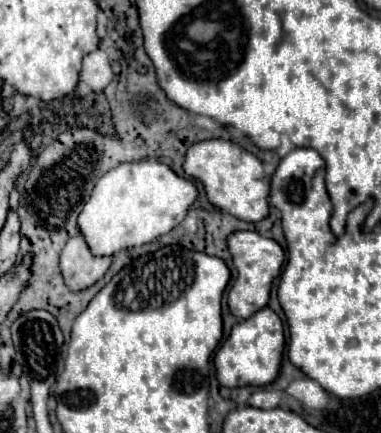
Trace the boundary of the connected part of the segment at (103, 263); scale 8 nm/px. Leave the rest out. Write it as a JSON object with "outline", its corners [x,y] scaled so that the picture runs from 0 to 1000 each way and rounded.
{"outline":[[[218,540],[192,545],[171,564],[165,587],[160,587],[160,628],[165,628],[171,656],[192,674],[244,661],[260,642],[276,637],[281,619],[291,614],[291,600],[297,600],[297,591],[286,591],[286,596],[244,591]]]}

